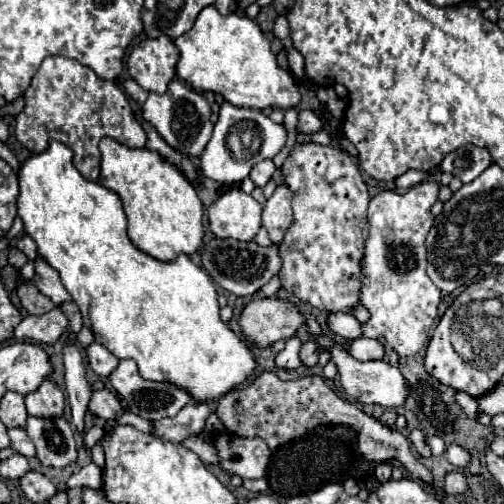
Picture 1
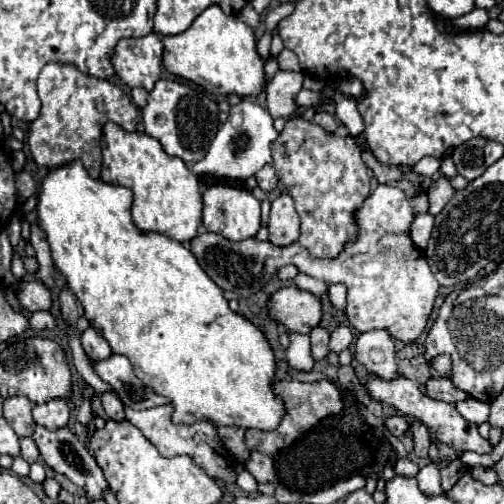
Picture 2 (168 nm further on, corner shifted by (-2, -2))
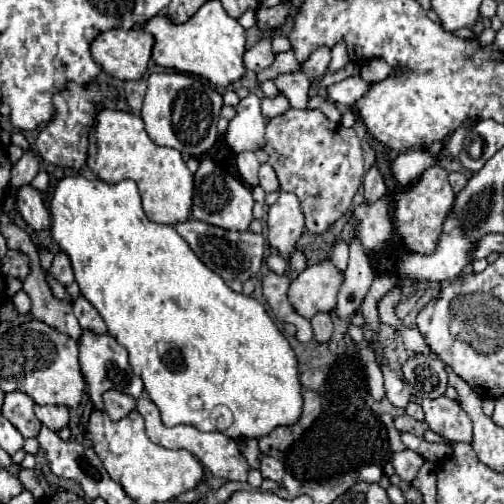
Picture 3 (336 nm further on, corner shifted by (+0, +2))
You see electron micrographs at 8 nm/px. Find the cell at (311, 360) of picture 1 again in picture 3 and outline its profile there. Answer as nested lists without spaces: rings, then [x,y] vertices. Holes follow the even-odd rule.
[[[319,312],[311,318],[311,324],[313,324],[313,338],[317,342],[327,342],[333,334],[333,322],[331,322],[331,316],[327,312]]]

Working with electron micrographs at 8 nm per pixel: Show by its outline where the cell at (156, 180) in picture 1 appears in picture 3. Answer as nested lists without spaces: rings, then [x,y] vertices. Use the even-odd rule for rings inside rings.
[[[103,108],[97,112],[95,124],[89,134],[87,168],[107,184],[117,184],[127,178],[133,180],[139,186],[143,210],[153,222],[177,224],[185,222],[191,214],[193,174],[185,166],[181,152],[155,144],[145,132],[143,118],[133,112],[111,108]]]

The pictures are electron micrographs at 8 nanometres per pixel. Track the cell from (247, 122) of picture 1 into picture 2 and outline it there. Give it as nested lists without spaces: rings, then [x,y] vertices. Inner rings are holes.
[[[241,100],[239,104],[231,106],[229,118],[225,120],[225,124],[215,134],[205,158],[195,162],[193,172],[199,176],[211,174],[215,178],[247,180],[247,178],[255,176],[265,164],[273,162],[271,148],[273,148],[273,142],[277,140],[277,136],[279,136],[279,132],[273,126],[271,114],[255,102]]]

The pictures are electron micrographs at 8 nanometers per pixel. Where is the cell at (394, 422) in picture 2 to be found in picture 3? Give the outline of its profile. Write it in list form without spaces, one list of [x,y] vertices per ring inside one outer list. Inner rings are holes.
[[[407,414],[395,418],[395,426],[397,426],[399,432],[411,432],[411,434],[415,434],[417,430],[419,430],[419,432],[425,432],[425,430],[427,430],[425,424],[421,424],[419,420],[415,420],[415,418],[407,416]]]

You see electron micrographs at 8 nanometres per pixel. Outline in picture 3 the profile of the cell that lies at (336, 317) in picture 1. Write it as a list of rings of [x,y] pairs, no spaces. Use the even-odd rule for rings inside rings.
[[[269,254],[267,266],[269,266],[269,270],[273,270],[275,274],[283,274],[285,268],[287,268],[287,262],[285,262],[279,254]]]

